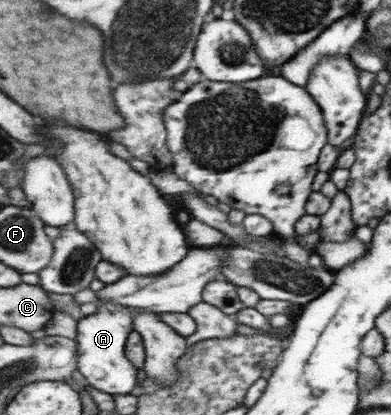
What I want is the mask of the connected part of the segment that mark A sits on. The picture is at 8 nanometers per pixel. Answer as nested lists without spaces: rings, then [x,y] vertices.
[[[98,300],[99,310],[78,321],[77,342],[79,348],[79,370],[91,387],[114,395],[129,395],[135,380],[137,370],[127,355],[129,333],[132,332],[133,312],[127,306],[117,302],[101,302]]]

